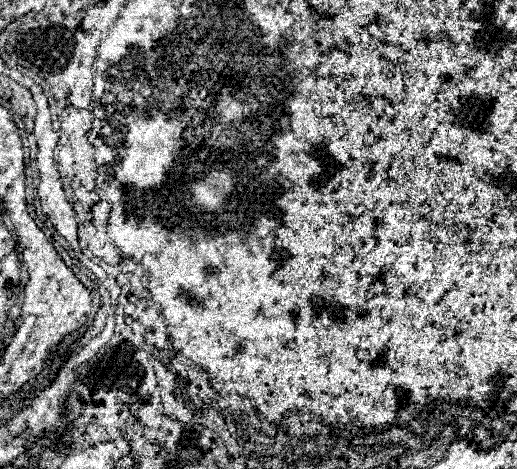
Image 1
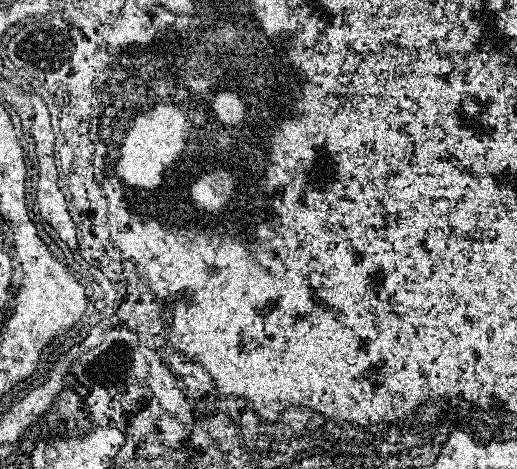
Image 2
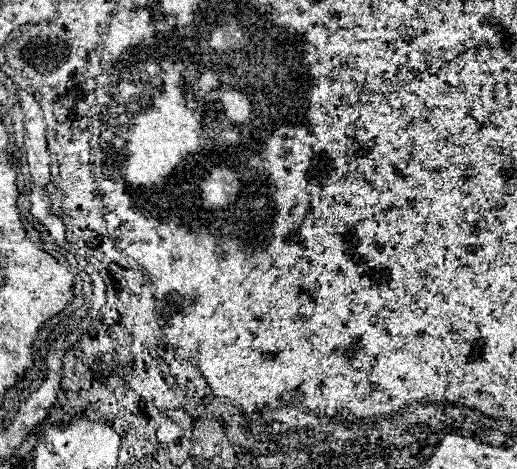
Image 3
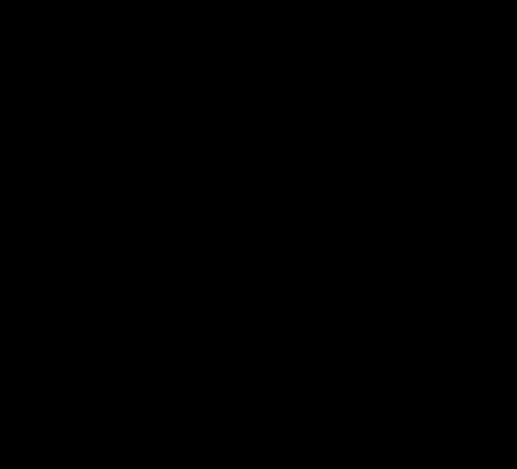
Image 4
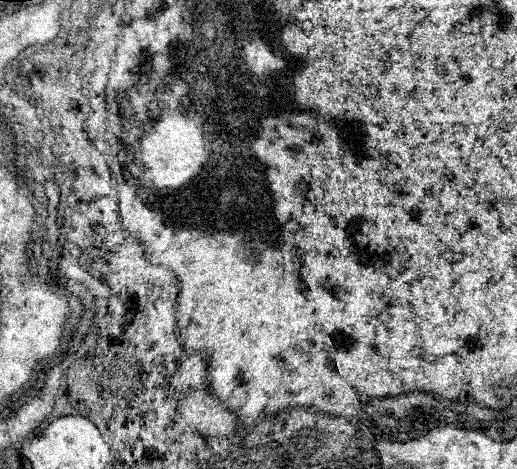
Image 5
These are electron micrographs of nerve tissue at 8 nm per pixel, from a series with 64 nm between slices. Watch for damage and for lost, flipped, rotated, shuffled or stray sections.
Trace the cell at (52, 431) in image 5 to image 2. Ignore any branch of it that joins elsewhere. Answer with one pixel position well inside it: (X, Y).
(71, 466)

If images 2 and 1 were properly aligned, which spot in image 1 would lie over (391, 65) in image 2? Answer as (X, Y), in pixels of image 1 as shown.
(391, 65)

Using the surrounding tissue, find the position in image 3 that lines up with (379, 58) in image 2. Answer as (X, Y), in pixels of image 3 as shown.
(389, 59)

